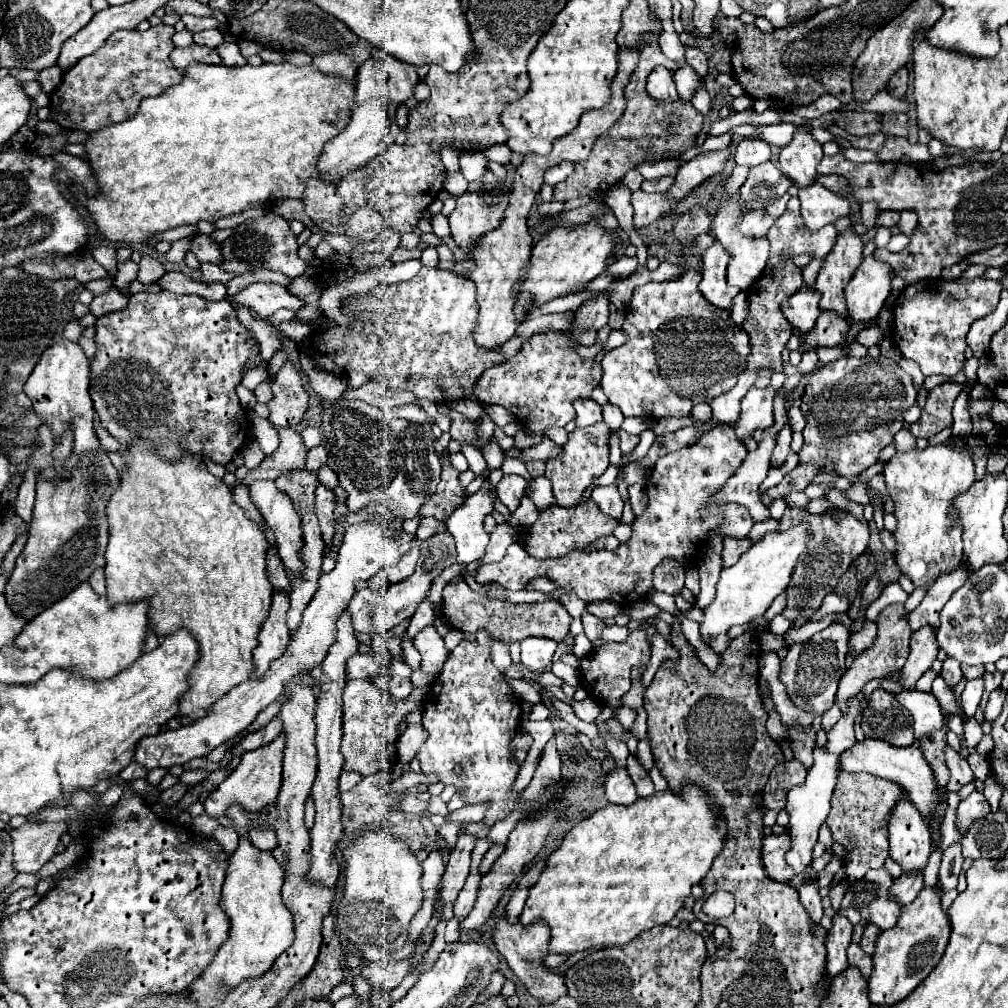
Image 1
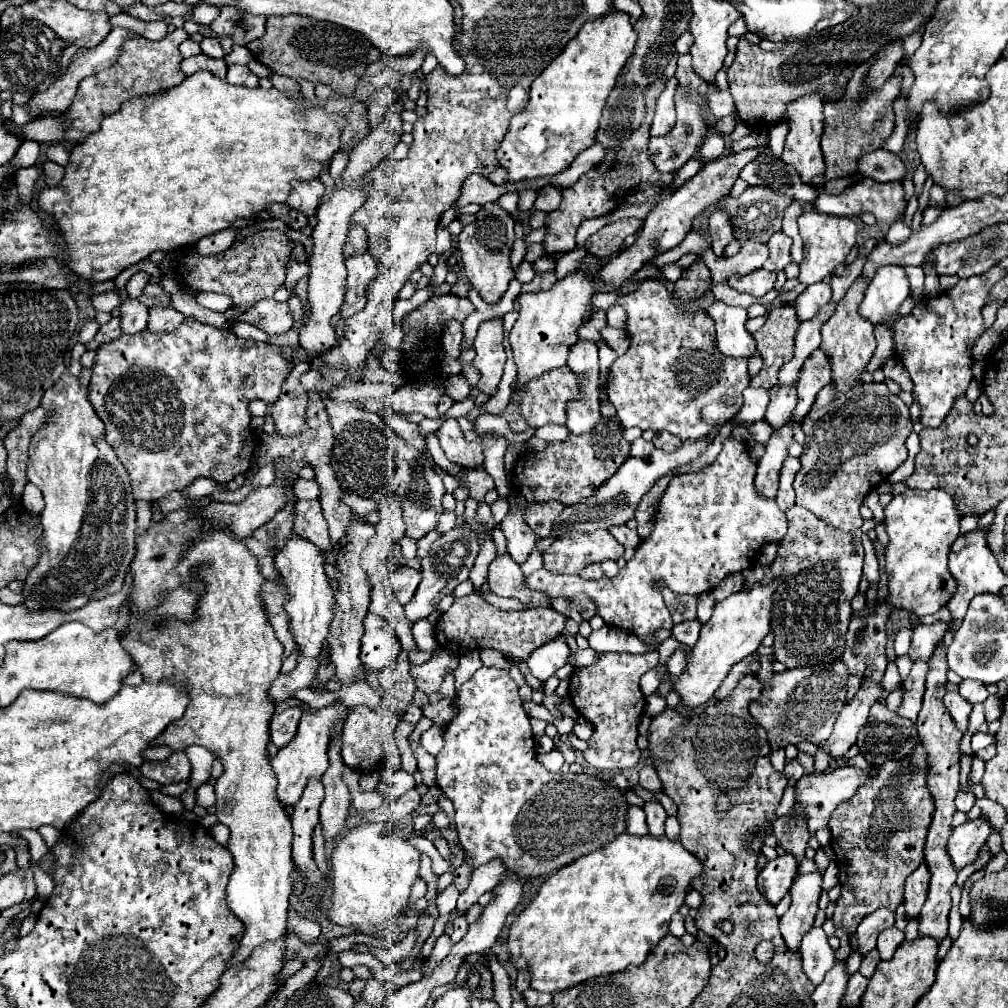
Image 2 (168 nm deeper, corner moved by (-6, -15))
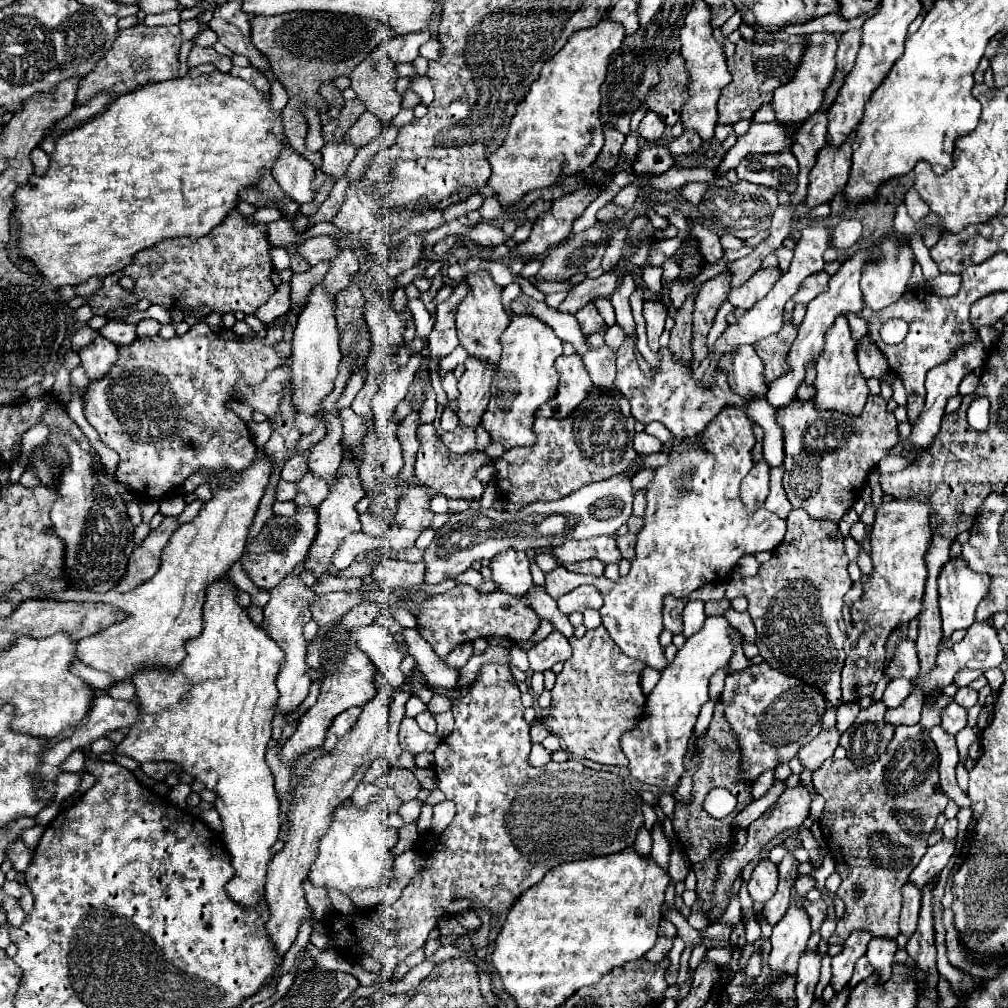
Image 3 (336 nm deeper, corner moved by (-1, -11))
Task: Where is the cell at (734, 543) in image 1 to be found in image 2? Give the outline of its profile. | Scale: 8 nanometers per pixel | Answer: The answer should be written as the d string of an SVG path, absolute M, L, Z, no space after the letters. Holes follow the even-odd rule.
M732 574L732 576L728 576L718 588L714 588L712 594L714 594L716 602L720 602L720 600L724 600L724 598L730 596L730 594L740 592L740 588L742 588L742 574Z

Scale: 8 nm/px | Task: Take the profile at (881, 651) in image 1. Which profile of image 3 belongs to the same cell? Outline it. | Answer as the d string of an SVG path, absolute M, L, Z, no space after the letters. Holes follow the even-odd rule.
M833 726L833 728L827 728L823 730L815 740L811 740L809 744L805 744L801 750L799 750L799 760L805 768L809 770L817 770L827 758L833 756L835 748L839 746L839 730Z

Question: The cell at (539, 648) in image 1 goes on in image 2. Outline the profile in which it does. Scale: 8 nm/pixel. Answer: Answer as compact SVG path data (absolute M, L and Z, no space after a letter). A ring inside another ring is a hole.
M558 638L558 640L552 640L550 644L536 648L536 652L532 652L532 656L526 660L526 664L528 664L532 676L544 682L558 668L562 668L568 662L568 656L570 656L570 648L566 646L566 642L562 638Z

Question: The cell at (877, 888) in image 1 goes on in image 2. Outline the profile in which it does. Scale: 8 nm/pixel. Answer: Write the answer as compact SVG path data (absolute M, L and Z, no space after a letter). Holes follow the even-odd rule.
M888 928L878 936L878 954L880 960L890 960L896 952L896 948L904 942L904 932L898 928Z

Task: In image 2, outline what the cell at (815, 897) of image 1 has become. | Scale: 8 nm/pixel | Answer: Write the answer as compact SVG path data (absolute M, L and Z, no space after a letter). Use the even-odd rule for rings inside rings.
M812 928L812 932L808 932L808 936L804 936L804 944L800 948L802 954L802 966L804 966L804 974L808 976L808 980L818 986L826 972L834 966L834 950L828 944L828 936L824 934L822 928Z

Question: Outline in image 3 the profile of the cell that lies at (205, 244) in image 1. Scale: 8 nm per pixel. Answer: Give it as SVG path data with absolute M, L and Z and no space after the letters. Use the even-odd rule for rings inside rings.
M233 210L231 216L227 216L207 236L201 236L201 240L183 236L163 240L157 246L139 252L135 260L119 272L121 276L131 276L135 280L135 290L127 292L119 286L119 278L111 274L103 278L101 290L89 298L89 304L93 306L95 316L105 316L107 310L137 304L141 298L151 300L151 304L161 304L169 312L187 312L199 304L207 304L217 314L253 314L277 290L271 282L271 270L267 226L253 226Z

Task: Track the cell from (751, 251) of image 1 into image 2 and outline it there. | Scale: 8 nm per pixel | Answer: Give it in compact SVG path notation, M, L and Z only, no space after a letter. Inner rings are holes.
M764 268L748 274L748 276L732 276L732 280L728 280L728 284L738 290L738 292L746 292L754 298L760 298L764 294L768 294L774 288L776 282L776 272L768 272Z

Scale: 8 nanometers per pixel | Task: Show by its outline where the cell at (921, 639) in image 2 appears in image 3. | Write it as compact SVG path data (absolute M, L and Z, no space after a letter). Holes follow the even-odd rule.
M905 638L891 660L891 664L885 670L889 678L915 678L919 674L919 658L915 652L915 642Z

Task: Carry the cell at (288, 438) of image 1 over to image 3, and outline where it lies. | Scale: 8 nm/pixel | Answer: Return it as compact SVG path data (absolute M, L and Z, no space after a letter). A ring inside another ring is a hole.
M165 516L161 526L157 530L151 530L151 534L143 540L143 544L133 552L127 566L127 574L117 586L119 592L133 590L135 586L139 586L143 580L149 580L159 570L163 548L167 546L169 538L179 526L181 524L177 522L175 516Z

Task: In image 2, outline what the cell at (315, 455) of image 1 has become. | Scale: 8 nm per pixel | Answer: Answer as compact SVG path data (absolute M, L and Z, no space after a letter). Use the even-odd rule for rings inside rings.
M298 478L294 482L294 496L298 500L306 498L306 500L312 500L312 498L318 498L318 484L316 480L304 480L304 478Z

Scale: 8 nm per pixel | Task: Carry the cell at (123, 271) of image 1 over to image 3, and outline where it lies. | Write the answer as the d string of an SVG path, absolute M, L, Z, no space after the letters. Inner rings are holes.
M107 320L107 324L99 330L107 340L123 346L131 344L137 338L137 326L127 324L125 320Z

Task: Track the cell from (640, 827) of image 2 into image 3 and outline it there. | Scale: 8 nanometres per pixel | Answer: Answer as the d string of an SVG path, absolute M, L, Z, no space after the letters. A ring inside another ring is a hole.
M645 826L637 832L637 838L635 838L635 848L637 848L637 852L641 852L641 854L651 852L651 834L649 834L649 830L647 830Z

